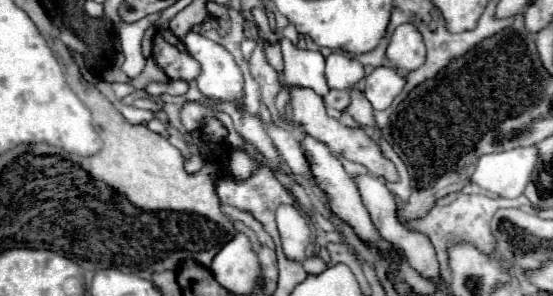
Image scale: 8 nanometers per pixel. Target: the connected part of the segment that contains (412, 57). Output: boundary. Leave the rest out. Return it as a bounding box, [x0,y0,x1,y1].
[386,24,426,74]

